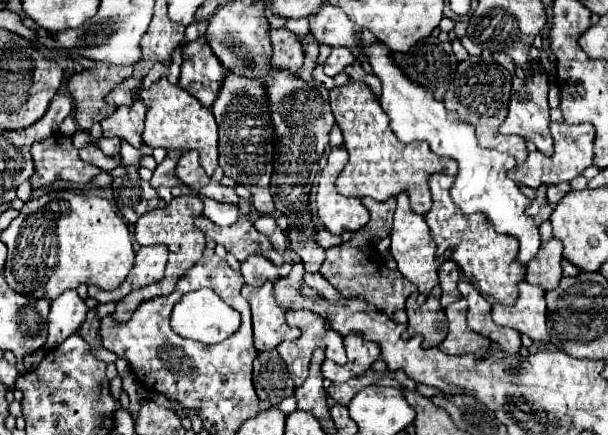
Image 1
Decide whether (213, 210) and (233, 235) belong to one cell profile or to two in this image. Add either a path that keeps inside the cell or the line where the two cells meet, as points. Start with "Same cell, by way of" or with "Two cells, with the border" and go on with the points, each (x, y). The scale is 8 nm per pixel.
Two cells, with the border (202, 215), (221, 227), (231, 226), (236, 220), (241, 218)

